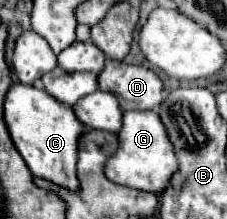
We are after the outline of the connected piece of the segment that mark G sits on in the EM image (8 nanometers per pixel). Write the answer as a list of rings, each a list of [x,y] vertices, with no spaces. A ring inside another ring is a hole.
[[[125,111],[123,113],[123,127],[117,133],[119,147],[105,163],[105,175],[119,185],[135,187],[141,191],[161,193],[167,185],[171,173],[175,171],[175,153],[173,145],[159,121],[157,111]]]

